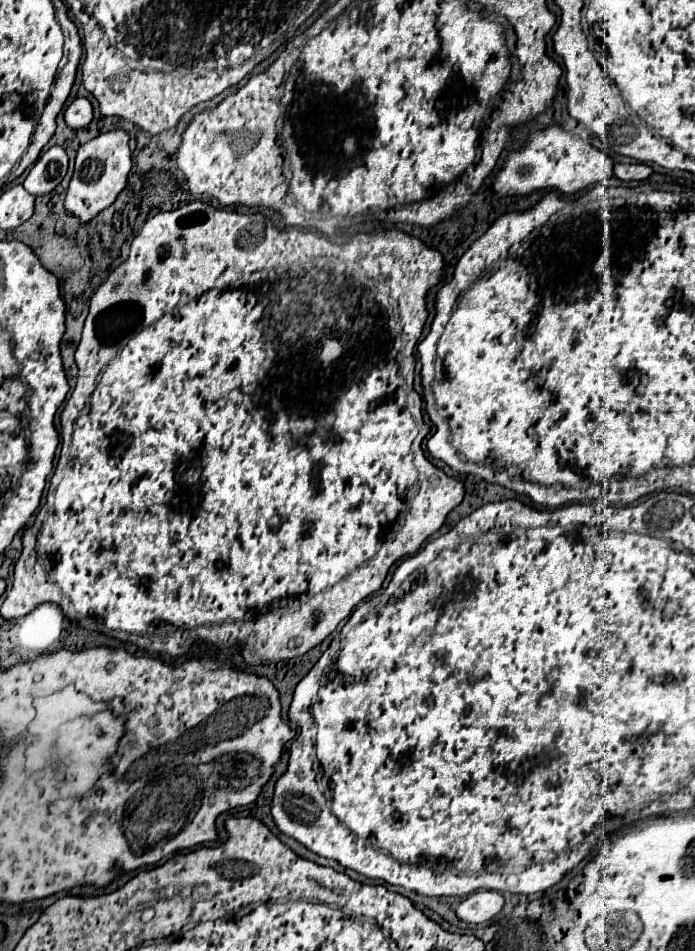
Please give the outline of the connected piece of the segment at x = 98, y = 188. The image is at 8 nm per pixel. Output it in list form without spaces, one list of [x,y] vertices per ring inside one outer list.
[[[116,129],[94,137],[92,141],[88,141],[78,149],[74,175],[70,179],[66,199],[64,199],[64,209],[66,215],[76,217],[80,225],[86,225],[100,211],[110,207],[116,201],[118,193],[128,185],[128,173],[132,169],[132,151],[128,141],[130,135],[124,129]]]

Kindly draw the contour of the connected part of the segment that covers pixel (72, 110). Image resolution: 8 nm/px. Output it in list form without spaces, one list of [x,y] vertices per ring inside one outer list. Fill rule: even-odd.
[[[74,99],[64,111],[64,121],[70,129],[84,129],[92,121],[92,105],[88,99]]]

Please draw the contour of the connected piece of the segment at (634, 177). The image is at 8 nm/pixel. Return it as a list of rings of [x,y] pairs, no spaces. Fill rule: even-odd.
[[[618,163],[614,165],[614,177],[620,181],[644,181],[652,175],[652,169],[642,163]]]

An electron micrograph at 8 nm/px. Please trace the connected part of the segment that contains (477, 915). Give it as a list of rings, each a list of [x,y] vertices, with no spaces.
[[[476,891],[456,907],[456,917],[466,923],[484,923],[498,915],[502,907],[504,897],[498,891]]]

